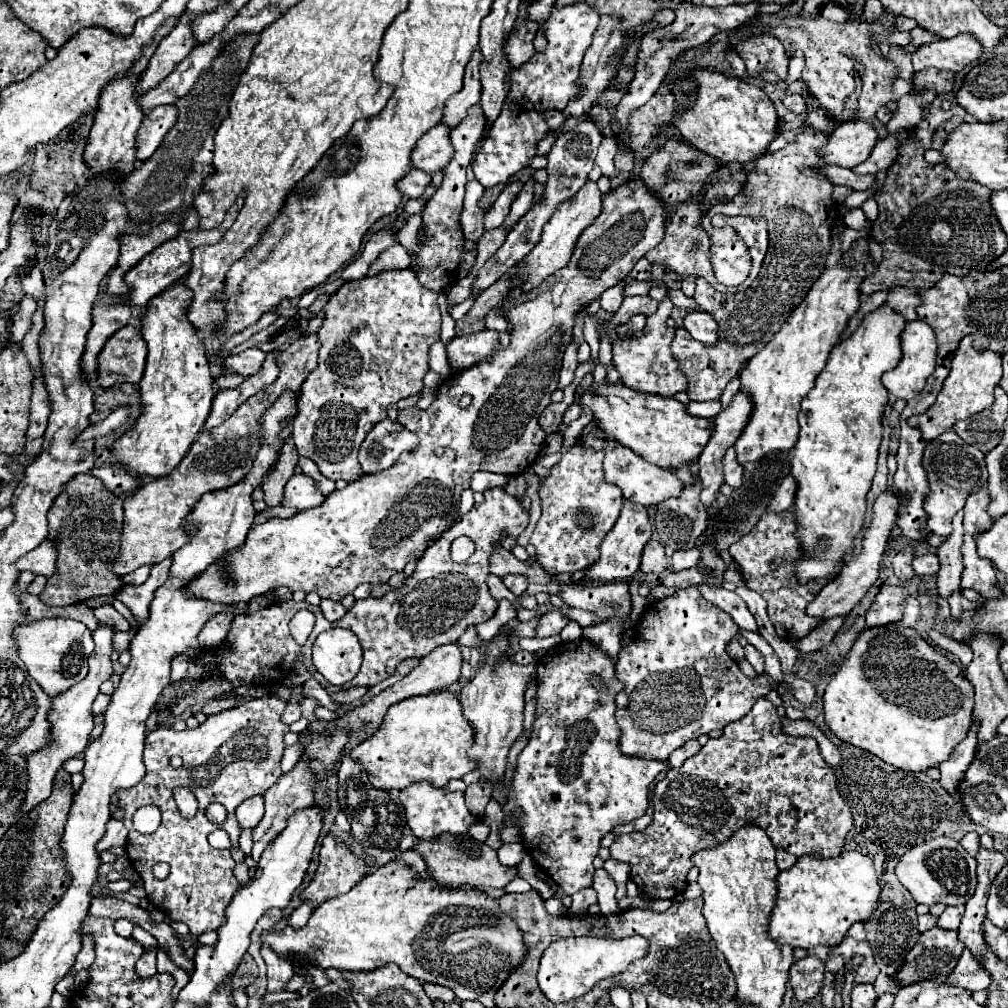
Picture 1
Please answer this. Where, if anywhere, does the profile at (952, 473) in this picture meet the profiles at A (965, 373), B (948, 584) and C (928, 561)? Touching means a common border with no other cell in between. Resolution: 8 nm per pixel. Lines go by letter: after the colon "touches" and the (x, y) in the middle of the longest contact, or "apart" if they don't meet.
A: touches (943, 432)
B: touches (951, 523)
C: apart

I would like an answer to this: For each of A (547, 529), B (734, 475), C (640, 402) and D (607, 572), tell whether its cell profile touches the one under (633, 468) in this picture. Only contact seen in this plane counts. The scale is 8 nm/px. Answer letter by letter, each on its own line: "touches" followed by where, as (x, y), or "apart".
A: touches (602, 460)
B: apart
C: touches (639, 454)
D: touches (634, 502)

